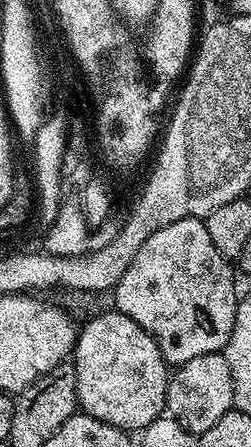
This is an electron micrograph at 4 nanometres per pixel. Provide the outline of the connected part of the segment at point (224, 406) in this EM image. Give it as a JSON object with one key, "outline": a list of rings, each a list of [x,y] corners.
{"outline":[[[210,352],[197,355],[181,364],[168,379],[166,390],[166,411],[173,414],[178,427],[204,428],[213,425],[225,413],[234,409],[235,383],[228,360],[224,353]]]}

